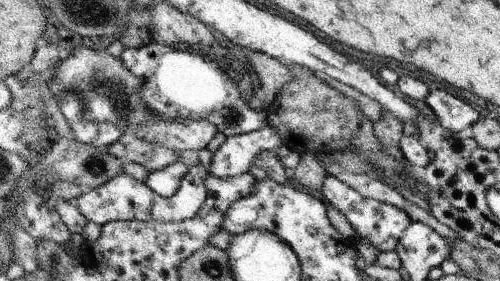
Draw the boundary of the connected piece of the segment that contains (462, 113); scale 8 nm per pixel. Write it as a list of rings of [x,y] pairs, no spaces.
[[[443,88],[433,90],[425,102],[434,112],[439,124],[451,132],[459,134],[461,130],[469,128],[479,120],[477,110],[473,110],[463,100],[451,96]]]

